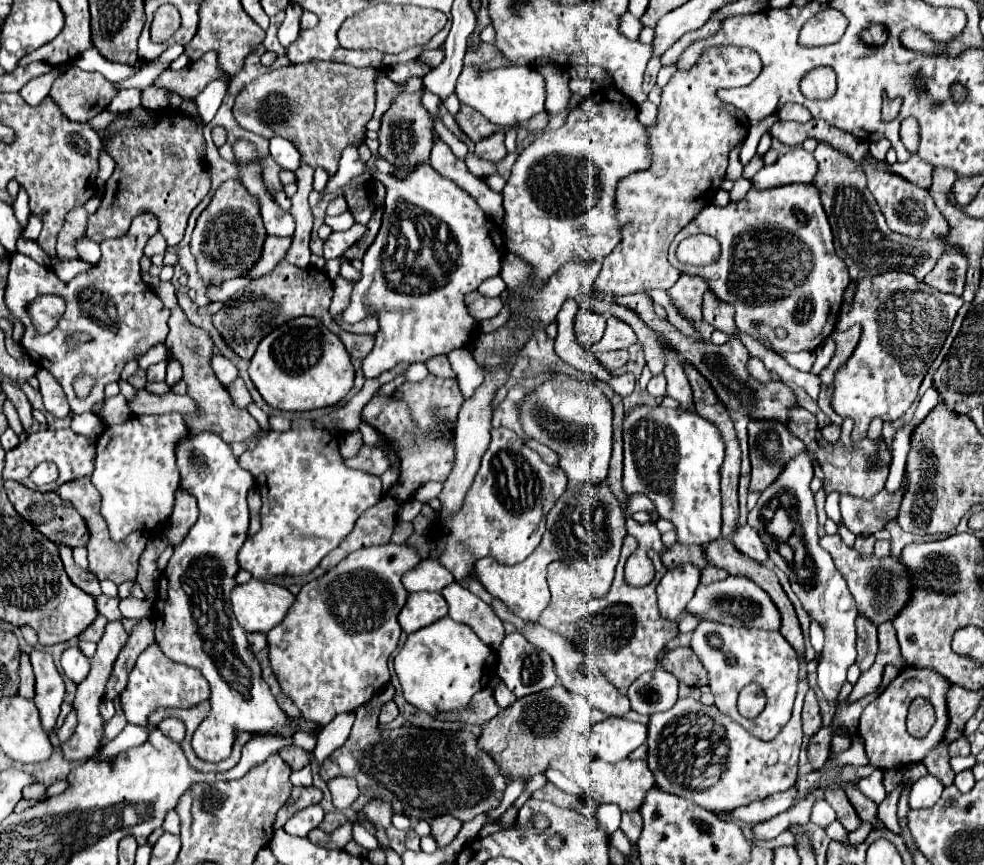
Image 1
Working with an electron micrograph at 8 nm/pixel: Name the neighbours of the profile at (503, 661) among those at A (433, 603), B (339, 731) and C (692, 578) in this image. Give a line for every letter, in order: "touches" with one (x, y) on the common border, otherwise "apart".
A: apart
B: apart
C: apart

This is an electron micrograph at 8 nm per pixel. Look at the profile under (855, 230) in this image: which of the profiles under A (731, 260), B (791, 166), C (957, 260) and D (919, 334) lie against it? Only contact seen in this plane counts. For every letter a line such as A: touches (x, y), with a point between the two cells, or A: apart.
A: touches (827, 219)
B: touches (817, 166)
C: touches (936, 261)
D: touches (891, 271)

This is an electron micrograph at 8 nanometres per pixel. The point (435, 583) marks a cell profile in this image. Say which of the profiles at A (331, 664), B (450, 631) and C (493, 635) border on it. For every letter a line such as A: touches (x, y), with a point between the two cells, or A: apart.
A: touches (406, 571)
B: apart
C: touches (446, 586)

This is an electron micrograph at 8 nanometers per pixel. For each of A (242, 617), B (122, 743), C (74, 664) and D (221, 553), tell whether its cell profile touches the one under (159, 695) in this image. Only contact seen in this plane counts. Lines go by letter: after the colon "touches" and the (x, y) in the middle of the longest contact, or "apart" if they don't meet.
A: apart
B: touches (140, 726)
C: apart
D: touches (186, 665)

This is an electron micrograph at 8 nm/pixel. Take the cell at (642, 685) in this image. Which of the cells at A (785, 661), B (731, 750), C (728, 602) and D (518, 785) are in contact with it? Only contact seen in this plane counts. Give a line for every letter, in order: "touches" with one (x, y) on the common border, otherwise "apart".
A: apart
B: touches (665, 710)
C: apart
D: apart

